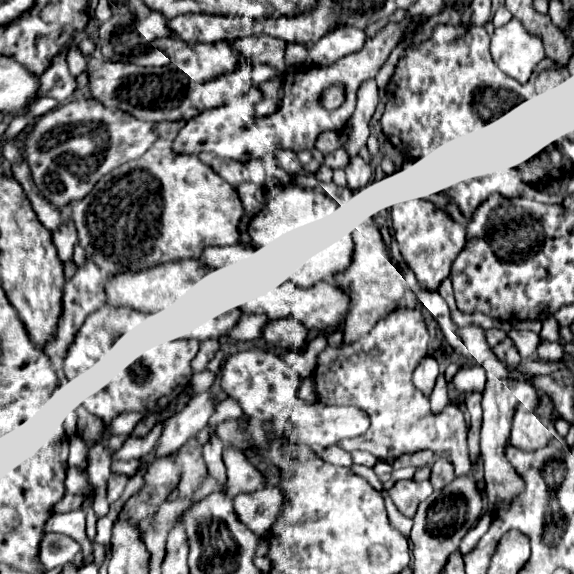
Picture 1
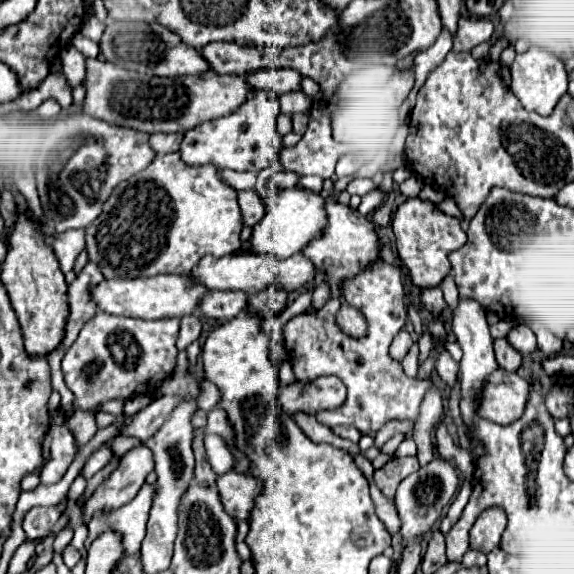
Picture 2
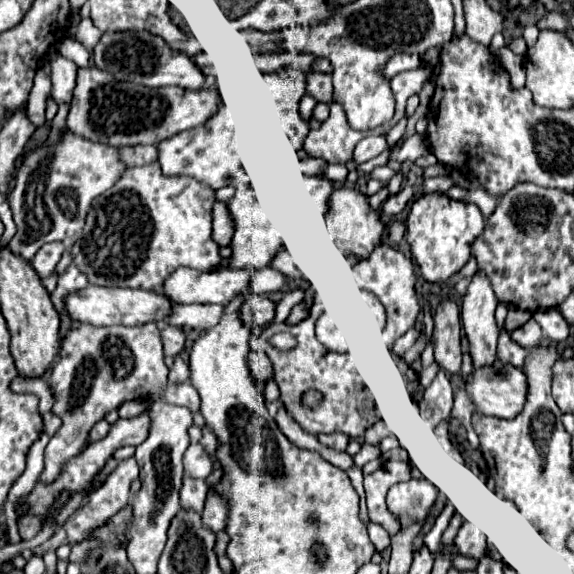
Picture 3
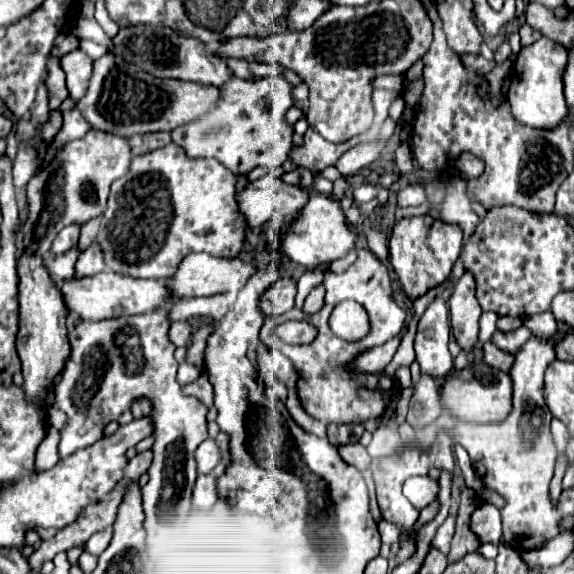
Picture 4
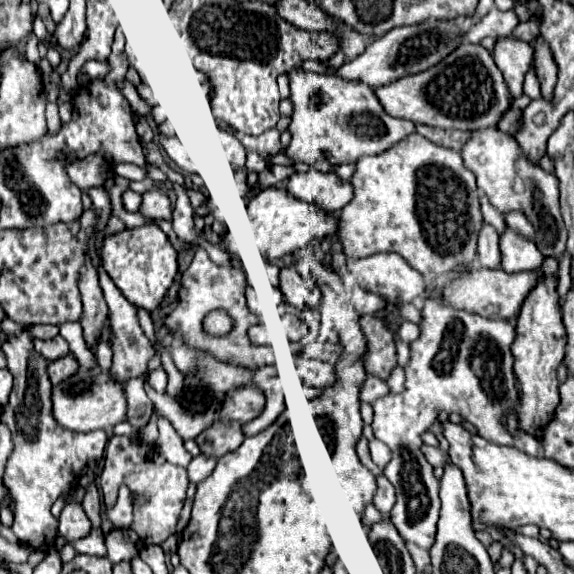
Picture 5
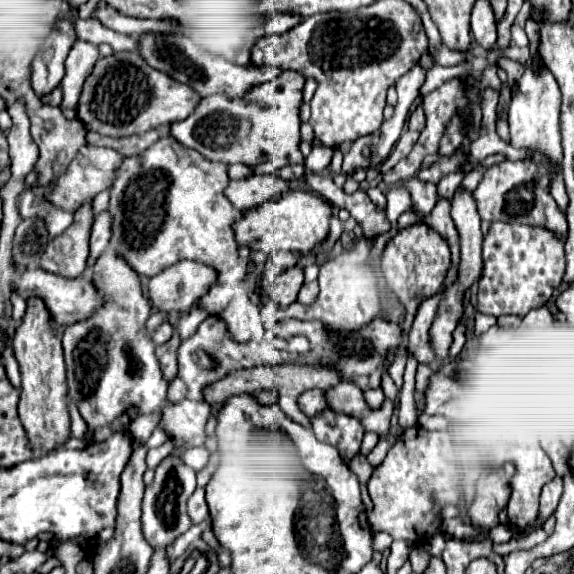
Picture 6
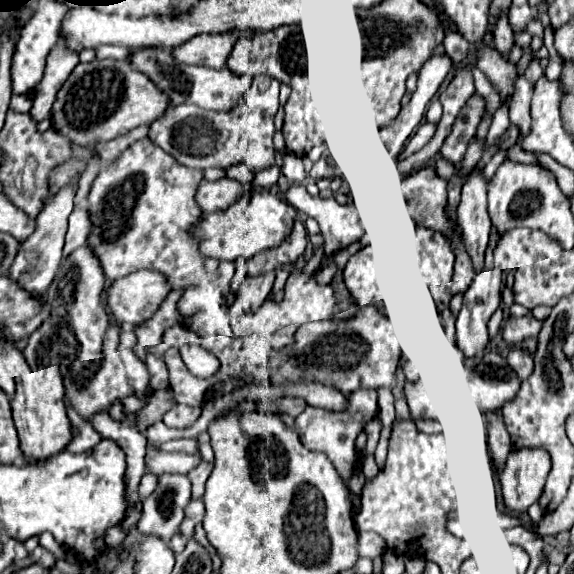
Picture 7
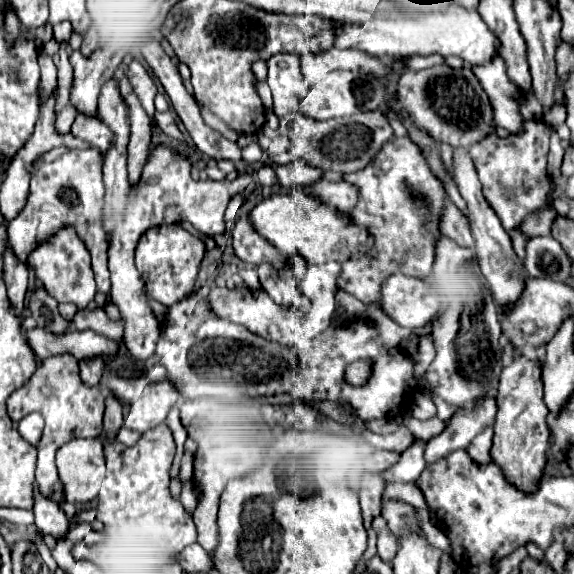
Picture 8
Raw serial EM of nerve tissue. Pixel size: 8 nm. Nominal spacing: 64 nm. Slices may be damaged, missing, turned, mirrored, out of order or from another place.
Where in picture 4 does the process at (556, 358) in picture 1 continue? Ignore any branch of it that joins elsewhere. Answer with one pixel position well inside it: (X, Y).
(545, 327)

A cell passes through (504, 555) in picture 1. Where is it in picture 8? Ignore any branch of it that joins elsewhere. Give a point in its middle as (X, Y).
(80, 468)

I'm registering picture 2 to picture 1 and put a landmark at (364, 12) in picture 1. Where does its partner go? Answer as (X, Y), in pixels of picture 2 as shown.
(387, 44)

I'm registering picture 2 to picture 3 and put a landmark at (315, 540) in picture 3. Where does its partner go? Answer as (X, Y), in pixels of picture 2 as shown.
(327, 532)

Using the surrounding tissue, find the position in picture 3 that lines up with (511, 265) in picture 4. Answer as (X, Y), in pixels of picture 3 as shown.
(529, 253)

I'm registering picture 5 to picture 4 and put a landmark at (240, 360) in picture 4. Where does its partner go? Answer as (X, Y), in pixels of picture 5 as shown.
(338, 358)

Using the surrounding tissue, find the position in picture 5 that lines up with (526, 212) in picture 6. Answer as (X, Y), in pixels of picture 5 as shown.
(29, 221)

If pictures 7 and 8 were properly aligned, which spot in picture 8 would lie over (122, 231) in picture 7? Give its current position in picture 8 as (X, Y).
(417, 234)

